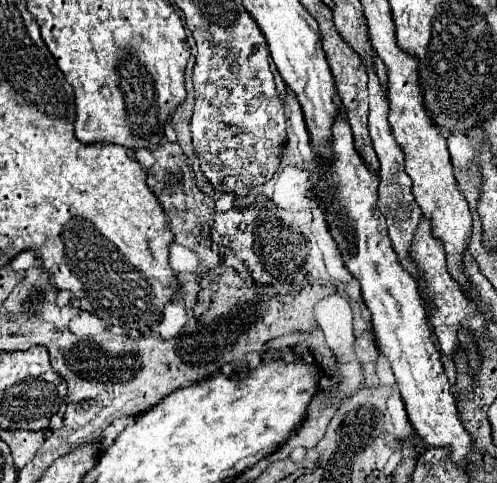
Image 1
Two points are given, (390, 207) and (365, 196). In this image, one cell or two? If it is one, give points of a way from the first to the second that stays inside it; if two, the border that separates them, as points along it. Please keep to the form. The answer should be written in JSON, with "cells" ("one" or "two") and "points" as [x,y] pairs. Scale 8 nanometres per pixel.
{"cells":"two","points":[[378,171],[377,207],[385,216],[390,238],[394,243],[395,251],[400,257],[402,266],[417,279]]}

